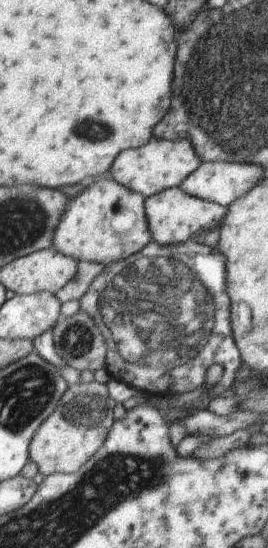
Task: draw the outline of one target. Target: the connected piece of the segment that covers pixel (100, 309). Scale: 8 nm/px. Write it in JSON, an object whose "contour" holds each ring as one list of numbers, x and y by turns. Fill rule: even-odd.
{"contour":[[201,240,159,245,150,242,149,249,130,254,130,258,110,263,92,279,84,296,79,298,79,308,94,321,105,342,106,363,103,366,110,379,116,379,133,386,132,380,124,376,136,376,142,380,140,372,134,372,134,364,151,366,150,370,161,370,160,396,166,393,188,392,204,384,204,370,210,364,220,364,223,371,213,387,206,389,201,397,211,399,229,393,234,384,234,376,243,365,236,340,233,338,229,295,226,294,225,256,218,250,203,245],[182,365,188,365,186,372,178,372]]}

